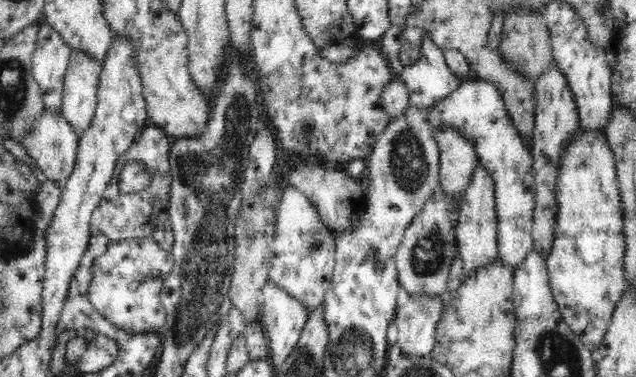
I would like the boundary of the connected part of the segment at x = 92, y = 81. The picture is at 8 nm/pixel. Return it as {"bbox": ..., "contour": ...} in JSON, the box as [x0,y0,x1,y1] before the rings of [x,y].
{"bbox":[60,50,102,136],"contour":[[[77,50],[70,53],[60,110],[77,136],[87,130],[94,117],[101,69],[102,64],[91,55]]]}

